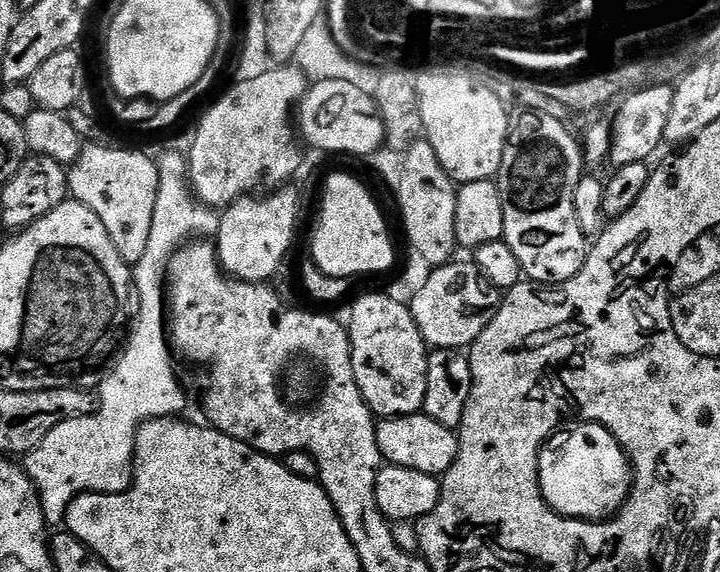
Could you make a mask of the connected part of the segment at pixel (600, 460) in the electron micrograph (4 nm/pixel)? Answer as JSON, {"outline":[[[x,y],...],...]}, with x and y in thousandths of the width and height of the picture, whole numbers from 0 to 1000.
{"outline":[[[821,738],[801,740],[801,748],[794,748],[790,755],[785,752],[774,753],[771,759],[761,764],[754,783],[750,785],[750,860],[756,867],[756,876],[760,878],[763,888],[768,895],[790,904],[796,909],[819,909],[832,913],[840,906],[849,904],[872,871],[875,858],[875,806],[867,794],[867,785],[861,781],[861,774],[851,766],[850,760],[835,741],[824,741]]]}

